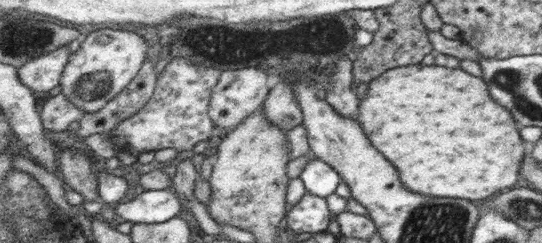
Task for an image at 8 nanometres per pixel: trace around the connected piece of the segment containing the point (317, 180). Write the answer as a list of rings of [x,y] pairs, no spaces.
[[[317,158],[311,159],[305,169],[301,171],[300,179],[306,188],[306,192],[315,194],[324,199],[335,192],[342,178],[325,161]]]

